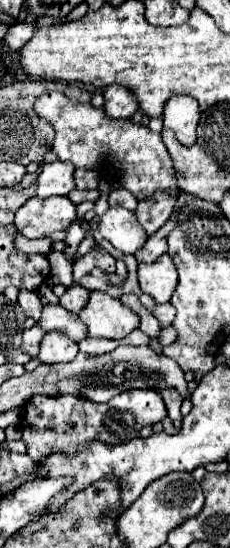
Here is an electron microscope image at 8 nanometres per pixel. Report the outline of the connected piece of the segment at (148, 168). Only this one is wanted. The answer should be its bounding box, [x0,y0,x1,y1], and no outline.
[35,93,175,201]

